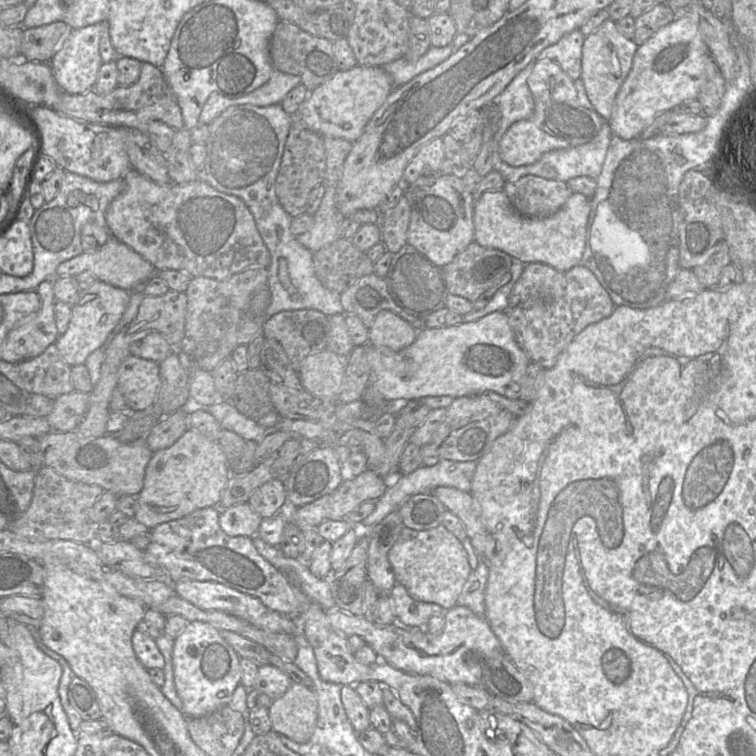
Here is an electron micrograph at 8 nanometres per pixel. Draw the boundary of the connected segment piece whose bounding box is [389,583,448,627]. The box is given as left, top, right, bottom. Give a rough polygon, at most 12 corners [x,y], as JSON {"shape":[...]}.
{"shape":[[400,583],[389,596],[396,622],[426,626],[448,610],[415,600]]}

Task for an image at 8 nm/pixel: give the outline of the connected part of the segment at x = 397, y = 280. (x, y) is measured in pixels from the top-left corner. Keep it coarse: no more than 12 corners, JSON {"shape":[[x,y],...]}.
{"shape":[[408,244],[384,280],[393,301],[424,320],[446,307],[442,267]]}

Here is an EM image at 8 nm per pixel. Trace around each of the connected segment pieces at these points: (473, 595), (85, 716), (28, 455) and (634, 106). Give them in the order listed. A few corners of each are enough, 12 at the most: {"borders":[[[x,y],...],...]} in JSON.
{"borders":[[[479,562],[467,578],[457,605],[485,618],[488,566]],[[74,677],[67,703],[82,721],[102,719],[93,688]],[[38,438],[18,445],[36,470],[27,510],[8,529],[37,542],[87,544],[105,490],[46,467]],[[685,10],[639,45],[608,122],[638,138],[697,99],[705,40]]]}

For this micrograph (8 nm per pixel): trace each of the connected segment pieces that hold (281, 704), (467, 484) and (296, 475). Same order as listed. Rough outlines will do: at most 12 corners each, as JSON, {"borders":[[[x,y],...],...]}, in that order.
{"borders":[[[292,684],[267,710],[272,731],[305,743],[317,695]],[[441,459],[389,480],[374,511],[373,526],[409,497],[437,487],[471,492],[476,461]],[[333,446],[299,456],[283,478],[300,507],[344,481]]]}

